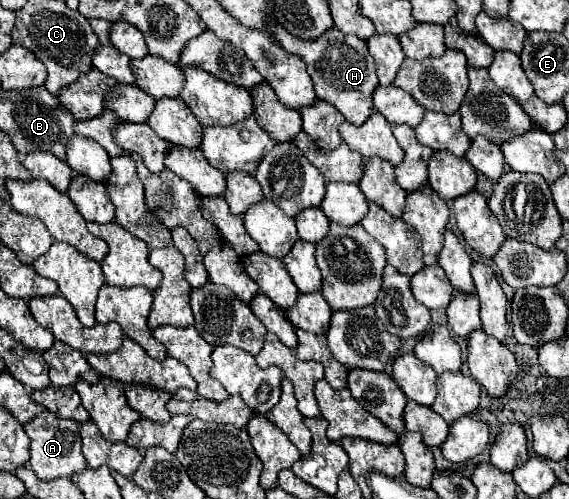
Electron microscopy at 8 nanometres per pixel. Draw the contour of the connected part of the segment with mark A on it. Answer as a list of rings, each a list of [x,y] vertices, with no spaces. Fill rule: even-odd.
[[[45,411],[37,415],[37,419],[25,423],[23,429],[31,439],[31,469],[41,481],[71,477],[73,473],[83,471],[87,467],[87,459],[83,457],[83,451],[81,451],[81,435],[79,435],[77,423],[69,419],[61,419],[51,411]]]

